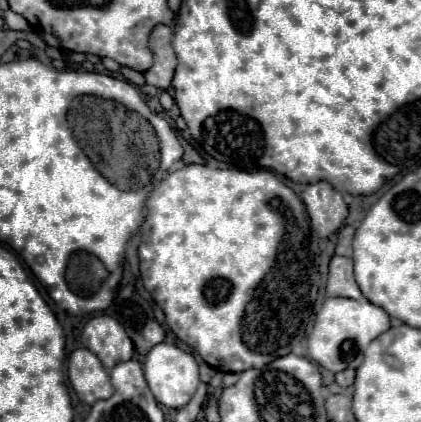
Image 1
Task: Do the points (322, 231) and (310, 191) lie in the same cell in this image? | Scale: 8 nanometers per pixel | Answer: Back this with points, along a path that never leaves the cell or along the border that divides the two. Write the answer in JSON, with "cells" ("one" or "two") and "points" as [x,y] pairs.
{"cells":"one","points":[[312,211]]}

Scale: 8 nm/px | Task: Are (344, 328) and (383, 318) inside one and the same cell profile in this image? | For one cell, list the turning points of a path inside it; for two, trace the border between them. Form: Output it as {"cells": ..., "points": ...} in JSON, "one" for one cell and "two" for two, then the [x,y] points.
{"cells":"one","points":[[354,328]]}

